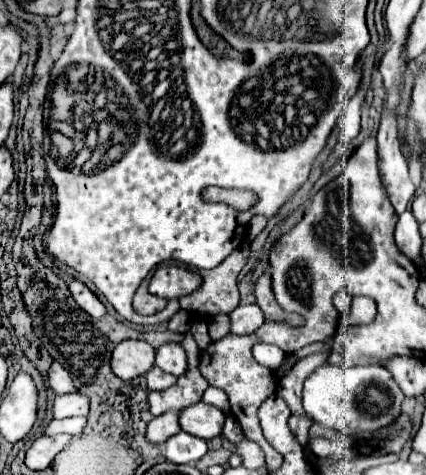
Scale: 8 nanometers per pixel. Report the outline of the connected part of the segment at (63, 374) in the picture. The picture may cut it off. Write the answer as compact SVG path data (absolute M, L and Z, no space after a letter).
M53 361L53 365L51 365L49 375L47 375L47 381L49 381L49 387L57 395L65 395L65 393L73 393L75 391L71 373L61 363L57 363L57 361Z

